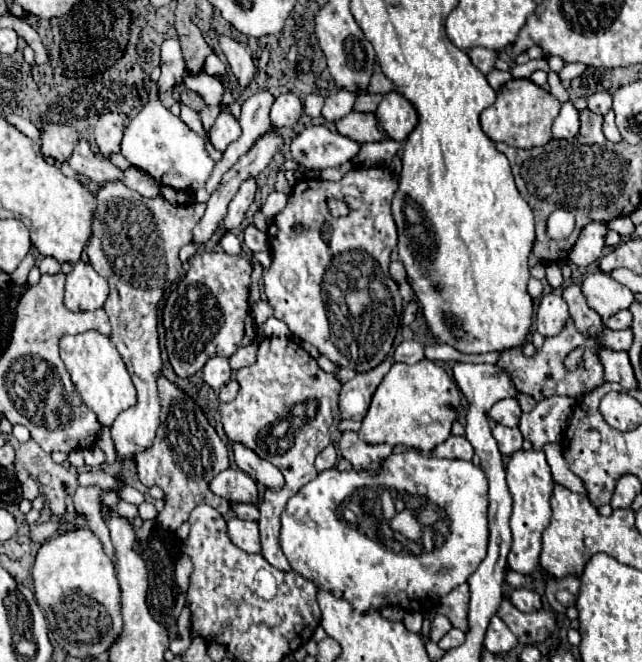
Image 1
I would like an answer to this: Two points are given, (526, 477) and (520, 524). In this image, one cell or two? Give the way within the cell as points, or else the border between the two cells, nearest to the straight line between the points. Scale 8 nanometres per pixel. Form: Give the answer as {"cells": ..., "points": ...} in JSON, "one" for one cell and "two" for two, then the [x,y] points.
{"cells":"one","points":[[526,511],[518,523]]}

